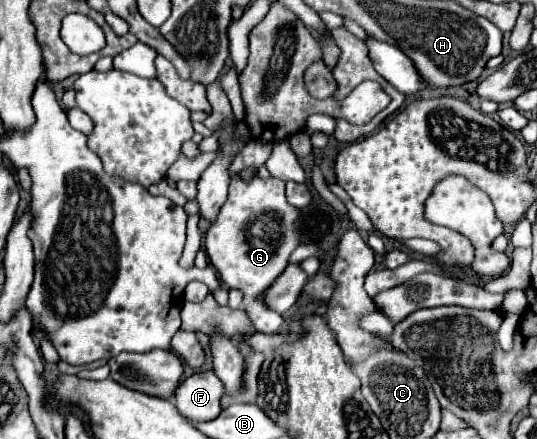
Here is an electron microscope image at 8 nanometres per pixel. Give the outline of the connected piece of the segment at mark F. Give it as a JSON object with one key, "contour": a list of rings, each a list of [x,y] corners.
{"contour":[[[195,372],[175,390],[175,406],[189,422],[207,422],[221,412],[223,382],[215,372]]]}

